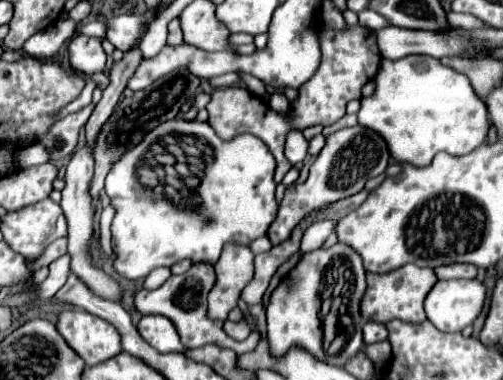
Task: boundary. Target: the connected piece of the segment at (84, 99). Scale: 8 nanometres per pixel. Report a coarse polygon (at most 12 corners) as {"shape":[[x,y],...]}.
{"shape":[[89,77],[83,93],[69,107],[61,117],[75,113],[91,103],[95,81]]}

